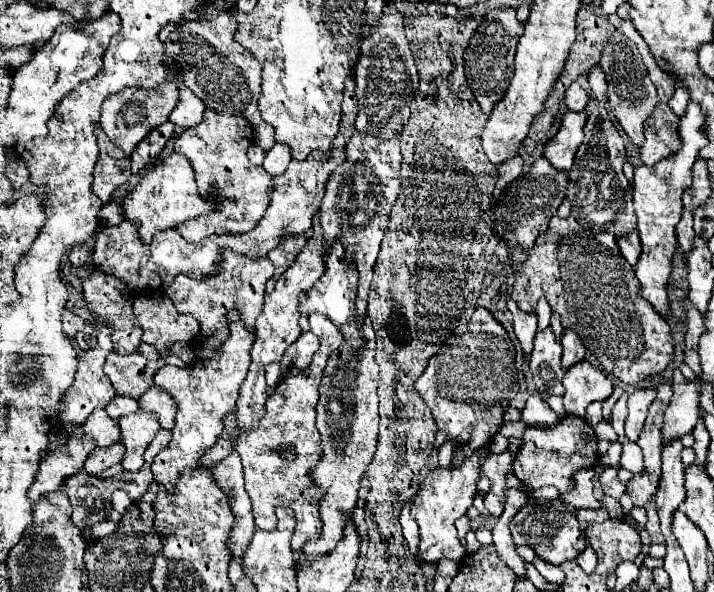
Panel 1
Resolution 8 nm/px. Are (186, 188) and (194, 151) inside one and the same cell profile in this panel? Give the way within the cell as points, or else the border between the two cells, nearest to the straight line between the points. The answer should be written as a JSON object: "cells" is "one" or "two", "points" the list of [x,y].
{"cells":"two","points":[[174,152],[176,154],[183,154],[188,158],[195,172],[198,194],[202,198],[212,200]]}

